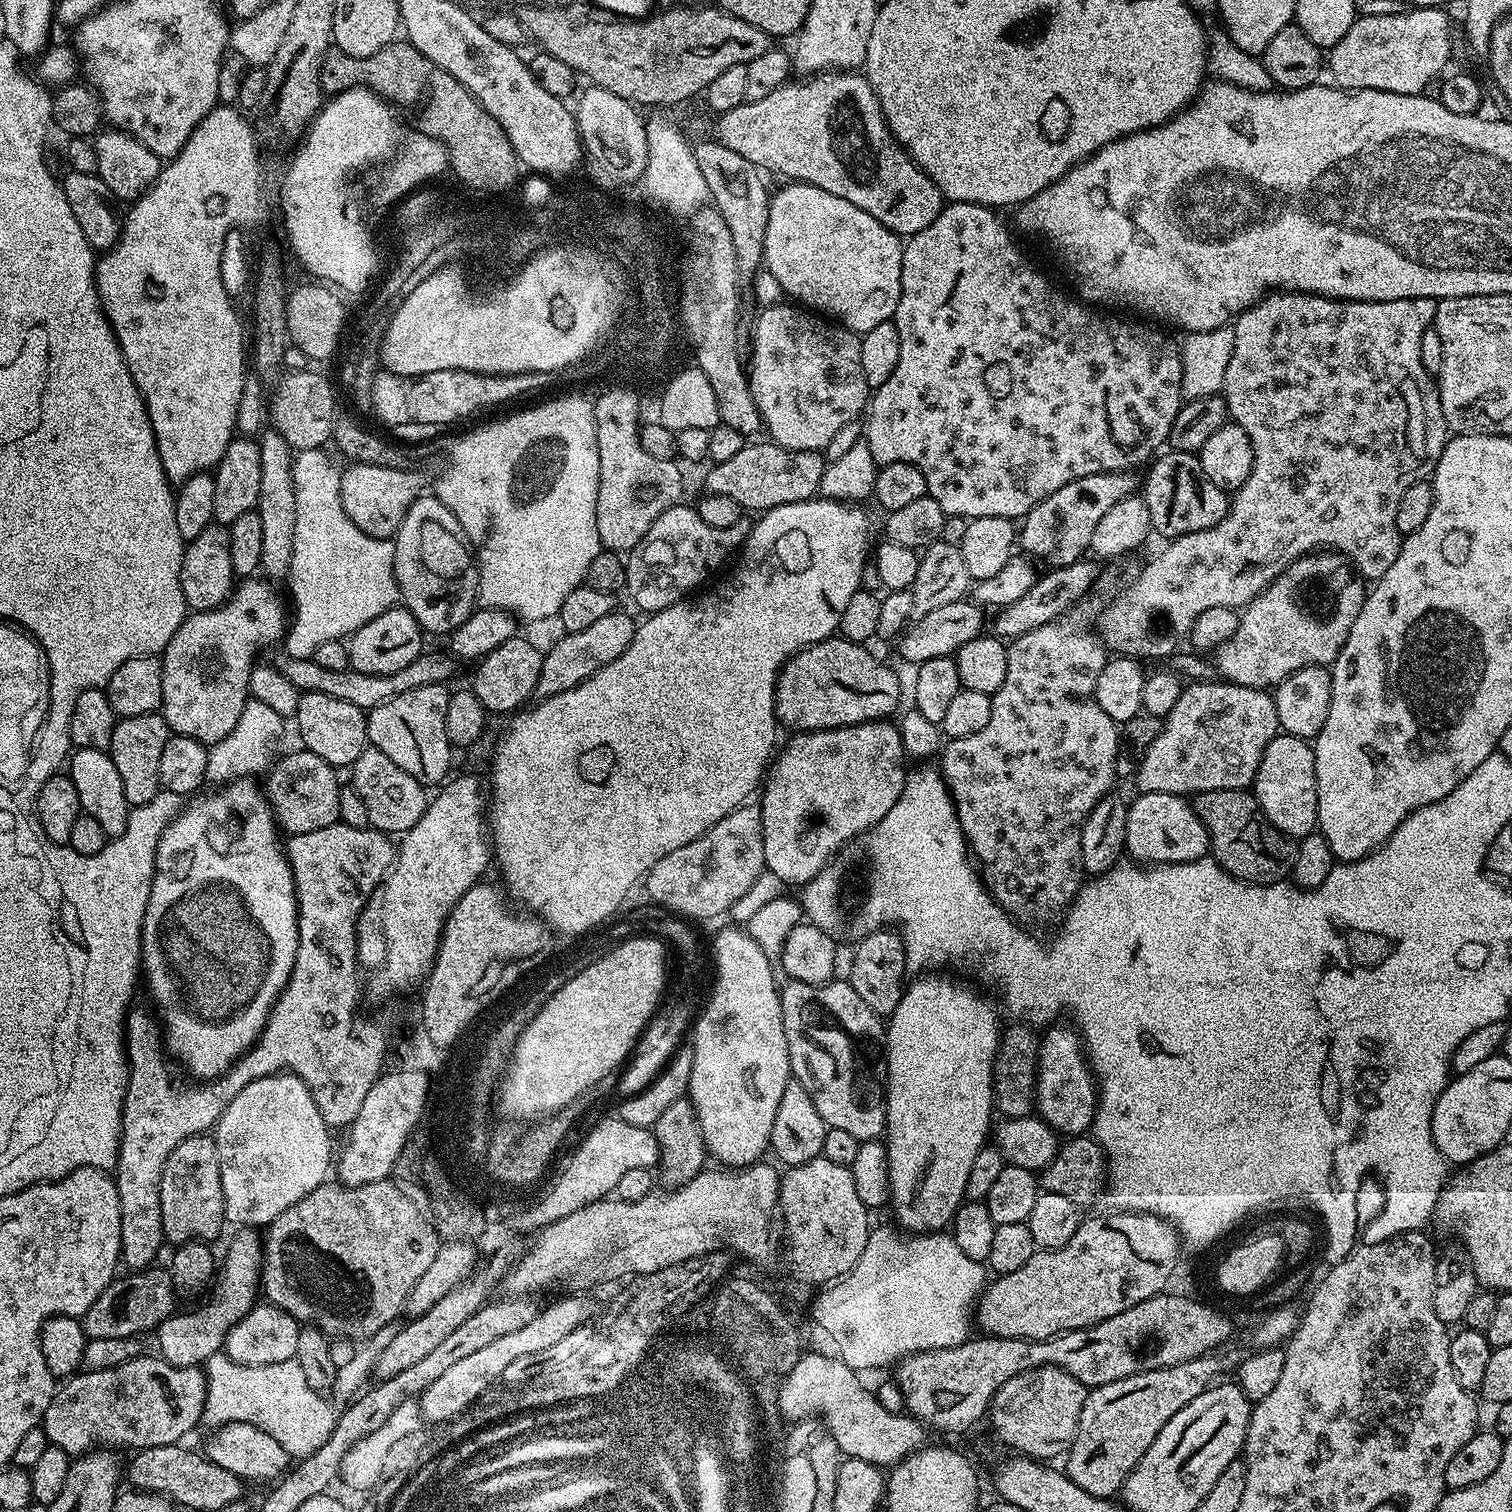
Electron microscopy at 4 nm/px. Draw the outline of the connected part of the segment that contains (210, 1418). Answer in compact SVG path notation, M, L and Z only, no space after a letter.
M219 1351L208 1357L202 1367L206 1377L203 1423L211 1426L250 1423L278 1442L290 1446L291 1455L296 1458L314 1454L314 1450L318 1450L330 1438L336 1425L338 1408L327 1404L321 1393L310 1388L296 1359L270 1362L266 1366L244 1366Z

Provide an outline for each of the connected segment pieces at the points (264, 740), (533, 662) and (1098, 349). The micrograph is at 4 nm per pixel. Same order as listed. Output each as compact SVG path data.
M250 698L242 706L242 714L238 714L238 722L235 723L234 730L230 730L226 738L222 738L208 748L206 781L220 786L233 780L257 777L260 771L263 773L273 761L272 751L275 750L276 743L284 732L284 724L286 724L285 717L280 716L273 707Z
M517 634L514 638L510 638L510 642L502 642L498 650L490 650L490 654L486 654L478 661L470 690L478 698L478 702L482 702L485 712L515 713L536 696L538 673L542 670L543 661L544 652L536 649L530 641L523 640L523 635Z
M952 202L941 208L938 218L934 218L926 230L918 230L918 234L903 241L902 290L894 317L896 329L902 338L902 350L898 353L898 366L894 366L894 374L890 374L890 378L886 378L886 382L871 393L870 407L866 412L866 443L870 446L870 454L874 454L877 466L890 462L910 462L918 466L918 470L930 478L930 494L934 502L938 502L948 516L1001 516L1007 520L1023 518L1032 507L1042 502L1042 498L1054 494L1054 490L1062 490L1066 482L1086 478L1086 474L1135 469L1135 464L1143 465L1151 461L1157 451L1155 448L1167 441L1184 400L1179 343L1175 339L1172 341L1166 333L1159 332L1156 329L1159 327L1132 318L1119 320L1116 314L1103 316L1100 313L1103 311L1093 310L1087 303L1076 298L1071 300L1066 293L1059 292L1020 253L1019 246L1012 241L1007 222L1000 216L1003 215L997 209L988 208L985 204Z

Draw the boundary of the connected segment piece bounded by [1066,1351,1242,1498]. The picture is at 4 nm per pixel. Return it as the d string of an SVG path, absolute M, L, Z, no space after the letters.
M1223 1352L1199 1356L1178 1366L1139 1372L1130 1378L1106 1382L1106 1386L1091 1389L1086 1402L1082 1402L1076 1437L1066 1453L1066 1471L1071 1480L1078 1482L1086 1494L1115 1497L1142 1454L1150 1450L1150 1442L1158 1438L1158 1430L1162 1430L1186 1402L1194 1402L1198 1394L1217 1383L1219 1376L1216 1375L1220 1371L1231 1373L1239 1365L1241 1353Z

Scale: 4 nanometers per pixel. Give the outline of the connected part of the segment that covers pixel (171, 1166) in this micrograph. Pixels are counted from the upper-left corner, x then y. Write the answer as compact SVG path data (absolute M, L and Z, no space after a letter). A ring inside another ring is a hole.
M211 1135L191 1136L170 1150L170 1158L166 1158L162 1166L158 1202L162 1202L162 1230L169 1245L172 1243L172 1246L179 1246L191 1240L212 1242L226 1228L222 1172L216 1142Z

